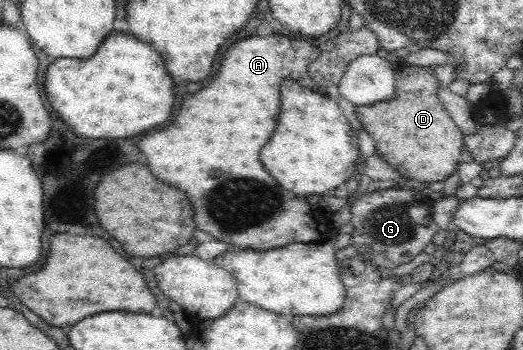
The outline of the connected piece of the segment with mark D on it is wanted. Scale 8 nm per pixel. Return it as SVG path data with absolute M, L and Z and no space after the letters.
M401 66L395 70L394 96L371 105L356 106L363 129L373 136L376 153L402 177L419 183L446 181L457 172L464 134L437 97L439 80L431 67Z

